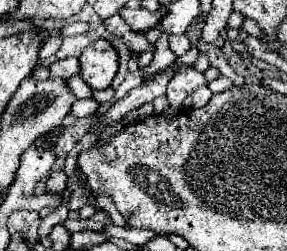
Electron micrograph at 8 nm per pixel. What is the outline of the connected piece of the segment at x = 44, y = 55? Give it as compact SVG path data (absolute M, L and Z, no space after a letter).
M56 35L56 37L50 37L46 43L44 43L44 49L40 51L40 63L52 55L56 55L56 51L60 49L62 45L62 35Z

